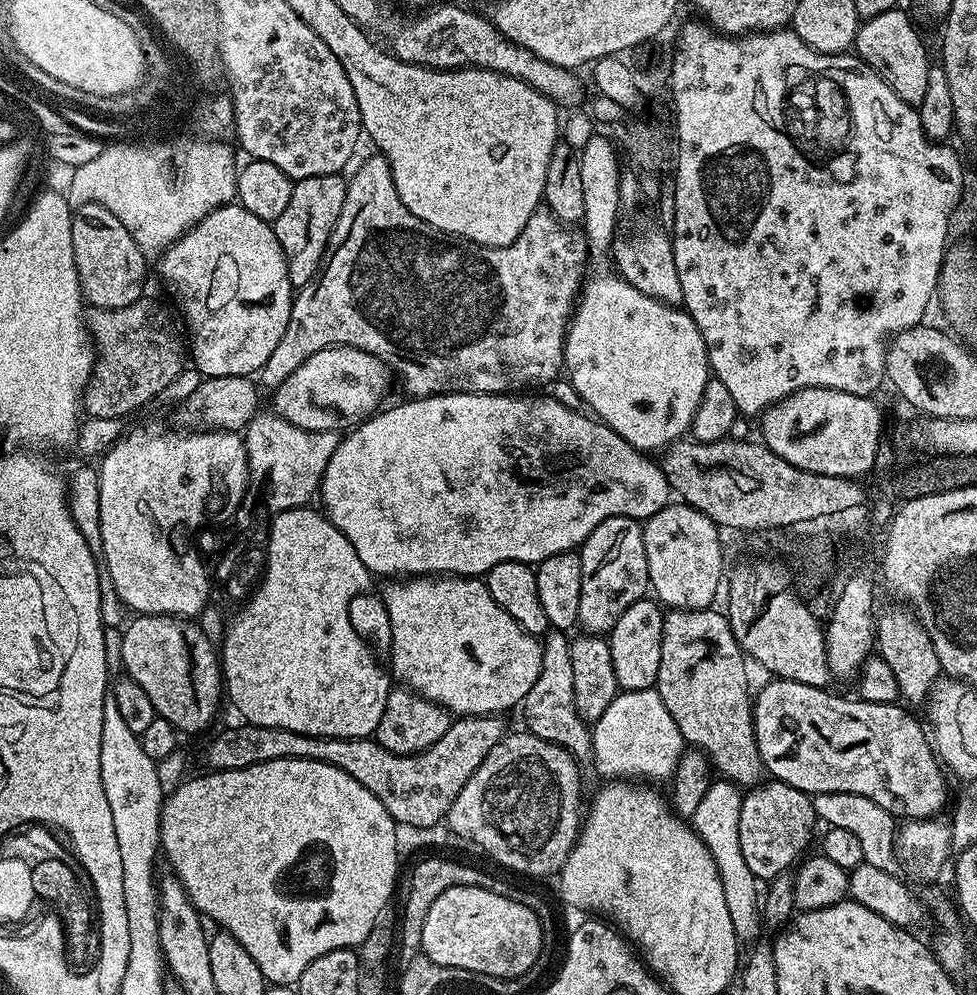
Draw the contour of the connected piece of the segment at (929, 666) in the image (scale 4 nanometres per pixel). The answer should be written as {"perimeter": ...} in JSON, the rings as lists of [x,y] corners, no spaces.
{"perimeter":[[[900,608],[879,613],[875,621],[875,643],[878,645],[879,655],[893,671],[900,692],[899,699],[908,706],[923,705],[929,698],[933,684],[941,677],[942,669],[934,650],[934,642],[930,642],[930,634],[924,632],[911,611]]]}

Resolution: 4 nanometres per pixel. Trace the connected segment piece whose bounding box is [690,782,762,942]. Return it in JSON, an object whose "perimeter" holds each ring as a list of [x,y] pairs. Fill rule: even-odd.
{"perimeter":[[[713,782],[698,802],[698,810],[690,818],[690,823],[718,866],[718,874],[722,878],[722,894],[726,897],[726,910],[730,910],[730,922],[734,922],[737,941],[756,942],[761,939],[762,912],[758,901],[762,892],[761,889],[756,889],[758,881],[750,866],[746,866],[746,858],[742,858],[742,842],[738,842],[736,815],[742,812],[743,801],[744,797],[737,785],[731,782]]]}

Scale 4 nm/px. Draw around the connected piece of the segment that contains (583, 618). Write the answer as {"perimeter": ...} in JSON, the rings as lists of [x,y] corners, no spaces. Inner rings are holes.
{"perimeter":[[[611,516],[606,518],[590,533],[580,545],[578,552],[586,552],[586,554],[578,554],[579,556],[590,556],[590,564],[594,564],[592,568],[596,570],[596,566],[600,564],[600,560],[604,560],[610,552],[610,548],[614,544],[618,544],[618,550],[620,550],[620,544],[624,542],[624,550],[628,552],[628,548],[632,548],[634,544],[634,558],[638,560],[638,564],[632,566],[632,582],[620,582],[618,588],[606,588],[600,590],[596,588],[596,598],[600,598],[602,602],[578,602],[578,624],[585,633],[588,634],[608,634],[611,633],[612,628],[618,622],[618,618],[622,618],[622,614],[626,614],[626,610],[634,602],[645,599],[646,593],[649,591],[650,585],[648,583],[648,571],[646,570],[646,546],[644,545],[644,530],[641,521],[634,520],[630,516]],[[594,548],[604,548],[606,552],[602,554],[594,554]]]}

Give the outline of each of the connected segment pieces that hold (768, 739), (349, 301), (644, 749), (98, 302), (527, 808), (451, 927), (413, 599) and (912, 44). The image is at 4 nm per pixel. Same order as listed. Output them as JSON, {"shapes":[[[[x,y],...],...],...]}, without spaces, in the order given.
{"shapes":[[[[779,678],[769,679],[769,684],[765,686],[764,689],[761,690],[760,693],[755,693],[754,696],[754,707],[752,709],[752,723],[756,725],[756,745],[758,746],[758,754],[762,758],[762,762],[764,763],[765,773],[773,780],[781,780],[782,782],[786,782],[790,786],[794,786],[798,790],[802,790],[803,792],[807,792],[809,794],[834,794],[835,792],[845,792],[846,794],[862,794],[866,798],[870,798],[874,802],[878,802],[878,806],[882,806],[882,810],[886,810],[887,812],[891,812],[893,816],[897,818],[907,818],[909,820],[916,819],[926,819],[928,817],[939,817],[941,815],[944,803],[948,800],[948,788],[944,785],[944,776],[946,777],[945,769],[942,767],[940,760],[938,759],[933,745],[930,743],[929,737],[926,735],[925,727],[920,726],[919,722],[915,720],[914,717],[911,716],[909,709],[907,707],[901,706],[899,703],[892,704],[875,704],[874,702],[866,701],[861,698],[854,698],[854,700],[847,700],[844,696],[835,696],[832,693],[832,690],[828,688],[815,688],[814,686],[806,686],[802,682],[794,682],[793,680],[782,680]]],[[[373,154],[369,160],[360,164],[360,169],[353,174],[352,180],[347,181],[344,189],[344,205],[340,211],[340,217],[336,220],[336,228],[332,231],[331,247],[336,248],[336,256],[329,255],[322,271],[318,276],[318,283],[304,285],[295,293],[292,309],[290,310],[290,322],[286,322],[286,334],[282,334],[282,342],[274,346],[274,354],[266,358],[266,362],[260,367],[258,380],[274,390],[310,354],[314,354],[323,348],[332,348],[336,344],[345,344],[358,350],[366,350],[374,354],[379,360],[393,362],[401,360],[404,364],[412,364],[412,368],[404,368],[400,376],[404,379],[404,388],[407,395],[412,398],[443,394],[445,392],[479,392],[481,394],[520,394],[525,390],[536,390],[539,384],[548,386],[561,375],[564,368],[564,336],[568,333],[568,322],[576,311],[578,297],[581,295],[586,279],[586,273],[590,268],[590,257],[588,255],[588,239],[583,231],[575,227],[561,224],[554,214],[549,212],[547,207],[541,206],[536,213],[526,222],[522,234],[510,246],[501,248],[484,248],[478,242],[467,240],[461,236],[451,236],[448,232],[438,230],[410,214],[406,206],[402,206],[402,198],[398,198],[398,190],[394,186],[392,171],[385,156]]],[[[655,687],[646,690],[630,690],[629,692],[617,691],[614,702],[606,706],[606,714],[594,721],[590,728],[592,734],[591,767],[596,767],[596,772],[604,778],[635,778],[640,782],[656,782],[652,780],[667,781],[675,772],[680,755],[686,747],[682,734],[670,718],[670,710],[666,710],[666,702],[656,692]]],[[[84,202],[75,209],[72,218],[72,245],[74,246],[74,262],[78,270],[80,286],[84,293],[85,301],[89,305],[93,304],[96,310],[111,310],[113,308],[125,308],[130,306],[135,300],[141,299],[144,292],[144,260],[146,253],[140,249],[138,242],[118,222],[118,218],[106,206]]],[[[521,730],[513,734],[505,735],[503,740],[498,742],[498,746],[494,746],[494,750],[490,750],[490,754],[486,754],[486,758],[482,762],[482,766],[478,766],[478,770],[474,770],[474,774],[470,778],[470,782],[466,782],[466,786],[462,786],[462,790],[458,794],[458,798],[454,798],[454,806],[450,806],[446,817],[446,825],[456,836],[461,836],[464,840],[469,840],[472,844],[477,844],[482,851],[488,856],[493,856],[498,863],[504,868],[513,868],[516,872],[525,872],[528,876],[548,876],[559,873],[560,867],[568,860],[568,856],[572,852],[572,848],[576,845],[576,837],[582,827],[582,804],[580,808],[580,768],[581,765],[570,755],[564,748],[557,744],[546,742],[542,738],[532,735],[527,730]]],[[[454,886],[446,890],[446,894],[438,894],[434,906],[430,906],[430,914],[426,914],[426,922],[422,922],[420,952],[438,962],[438,966],[447,968],[470,970],[487,976],[524,978],[545,948],[542,926],[534,910],[530,910],[530,906],[522,906],[522,902],[494,894],[489,888]]],[[[413,576],[396,578],[382,589],[384,605],[390,614],[392,631],[391,671],[401,685],[441,704],[449,713],[462,716],[495,716],[505,714],[512,707],[523,705],[530,686],[538,682],[542,670],[543,643],[531,636],[490,594],[483,579],[470,576]]],[[[897,6],[878,14],[874,18],[863,21],[859,30],[856,31],[856,42],[854,45],[855,55],[876,71],[890,86],[890,90],[902,102],[910,106],[919,106],[922,97],[926,95],[926,78],[930,61],[928,52],[924,49],[924,40],[916,33],[912,20]]]]}

